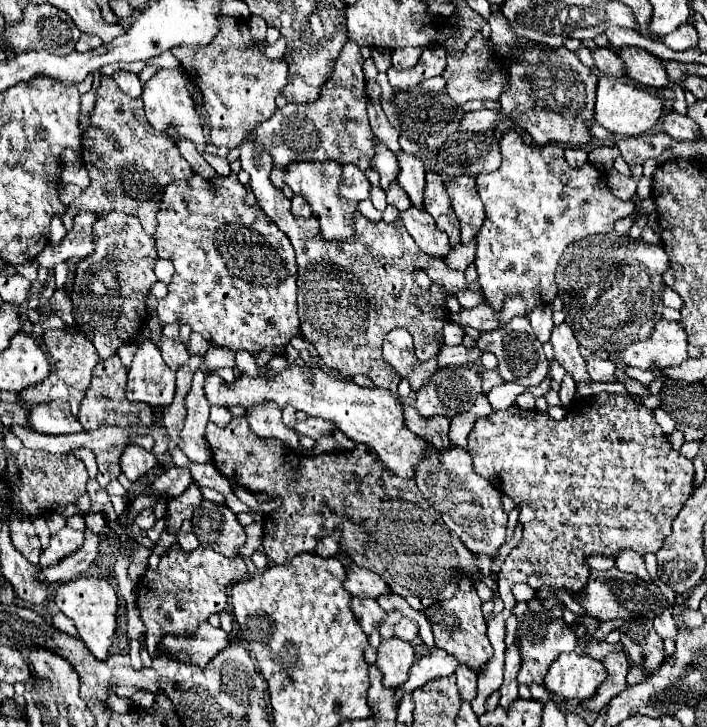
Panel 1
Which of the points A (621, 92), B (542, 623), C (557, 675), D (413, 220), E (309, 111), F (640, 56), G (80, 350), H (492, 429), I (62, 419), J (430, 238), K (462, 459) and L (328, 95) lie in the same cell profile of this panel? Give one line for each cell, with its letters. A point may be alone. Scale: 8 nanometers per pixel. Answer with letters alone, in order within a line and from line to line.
A
B
C
D J
E L
F
G
H
I
K

